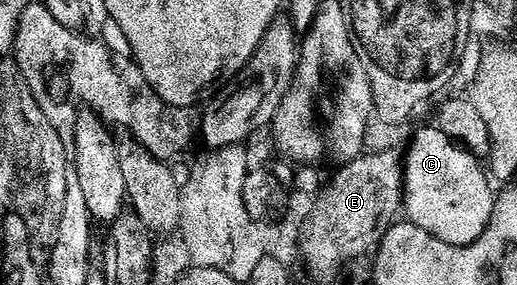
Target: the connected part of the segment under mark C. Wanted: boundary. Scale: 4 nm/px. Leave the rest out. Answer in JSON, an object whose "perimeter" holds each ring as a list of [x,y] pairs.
{"perimeter":[[[428,125],[423,127],[415,135],[404,158],[404,190],[402,194],[403,209],[407,211],[406,218],[419,228],[425,229],[440,243],[451,246],[467,246],[479,239],[481,233],[487,227],[491,219],[493,195],[489,193],[487,179],[481,171],[478,158],[463,148],[451,142],[445,133],[441,133],[438,127]]]}

